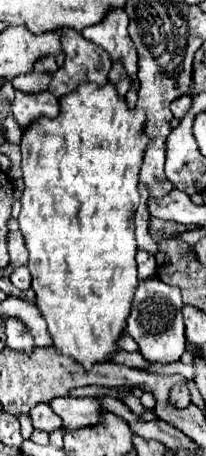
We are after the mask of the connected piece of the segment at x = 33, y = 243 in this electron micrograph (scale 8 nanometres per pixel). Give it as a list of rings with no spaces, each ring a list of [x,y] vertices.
[[[82,83],[74,93],[68,93],[60,99],[60,115],[56,119],[42,117],[36,123],[32,123],[20,141],[22,149],[22,175],[26,189],[22,193],[22,211],[18,215],[20,233],[24,237],[26,249],[30,253],[28,257],[28,269],[32,275],[32,289],[36,293],[36,307],[42,313],[44,321],[48,323],[48,333],[54,341],[54,349],[60,351],[60,355],[68,355],[82,363],[84,369],[92,369],[96,363],[108,363],[112,361],[112,355],[118,351],[118,339],[126,331],[126,319],[130,315],[132,297],[138,285],[137,264],[134,255],[138,250],[134,239],[134,213],[138,207],[138,181],[140,181],[140,165],[142,165],[142,151],[146,147],[146,137],[142,133],[144,127],[144,115],[136,113],[134,109],[128,109],[126,101],[118,97],[112,83],[98,87],[94,83]]]

